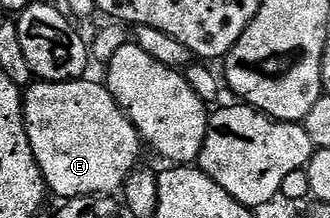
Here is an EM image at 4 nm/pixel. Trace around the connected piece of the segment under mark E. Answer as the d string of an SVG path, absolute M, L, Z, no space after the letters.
M81 79L79 81L42 81L23 90L24 130L30 139L34 159L44 176L45 186L60 199L82 195L115 194L123 190L124 180L141 164L142 142L136 124L122 112L107 84Z

